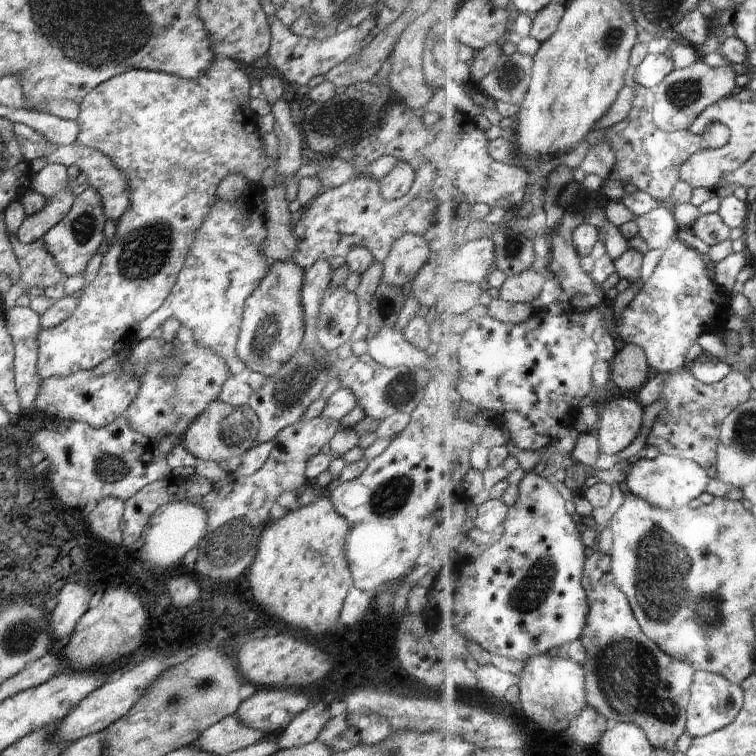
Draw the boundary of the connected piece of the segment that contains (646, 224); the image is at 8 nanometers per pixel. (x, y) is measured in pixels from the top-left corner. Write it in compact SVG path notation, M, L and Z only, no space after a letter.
M662 206L658 210L648 212L646 216L636 215L633 222L640 226L640 234L646 238L650 248L666 246L678 232L674 214Z

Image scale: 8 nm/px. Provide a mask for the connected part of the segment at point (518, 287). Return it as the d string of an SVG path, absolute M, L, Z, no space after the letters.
M528 268L526 272L512 276L506 282L506 288L502 286L502 298L508 302L532 302L536 300L544 290L546 278L536 268Z

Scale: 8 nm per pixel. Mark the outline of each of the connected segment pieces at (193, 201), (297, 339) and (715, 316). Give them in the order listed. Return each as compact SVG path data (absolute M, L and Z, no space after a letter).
M222 57L214 60L212 66L194 80L158 71L133 69L101 83L92 88L88 96L84 96L79 105L81 112L75 121L80 126L77 142L102 150L102 154L114 158L112 162L116 162L122 174L128 176L128 186L132 190L130 208L117 221L115 237L108 242L100 270L86 288L84 273L66 277L42 240L14 246L21 276L18 284L13 284L12 294L4 298L5 308L29 307L28 288L42 288L45 291L63 282L64 298L84 289L76 310L64 322L50 329L42 328L36 334L37 368L41 379L66 378L76 372L90 371L110 356L129 352L138 342L137 333L142 320L158 311L172 286L175 286L188 250L192 248L196 230L202 226L208 210L216 202L220 180L232 172L240 172L249 183L260 184L264 170L275 164L275 160L264 154L264 144L257 133L258 117L249 109L250 80L236 61Z
M278 261L268 267L268 274L246 298L238 334L238 356L251 371L272 377L280 364L288 362L300 351L304 334L304 312L301 302L304 271L293 261Z
M676 242L676 246L661 257L656 268L656 274L626 310L622 336L630 344L644 346L650 364L666 374L688 366L688 354L692 354L692 346L702 334L716 330L722 330L724 334L728 330L726 324L735 314L733 300L736 294L726 292L720 282L716 282L716 264L708 255L701 254L696 246L684 246L684 242Z

